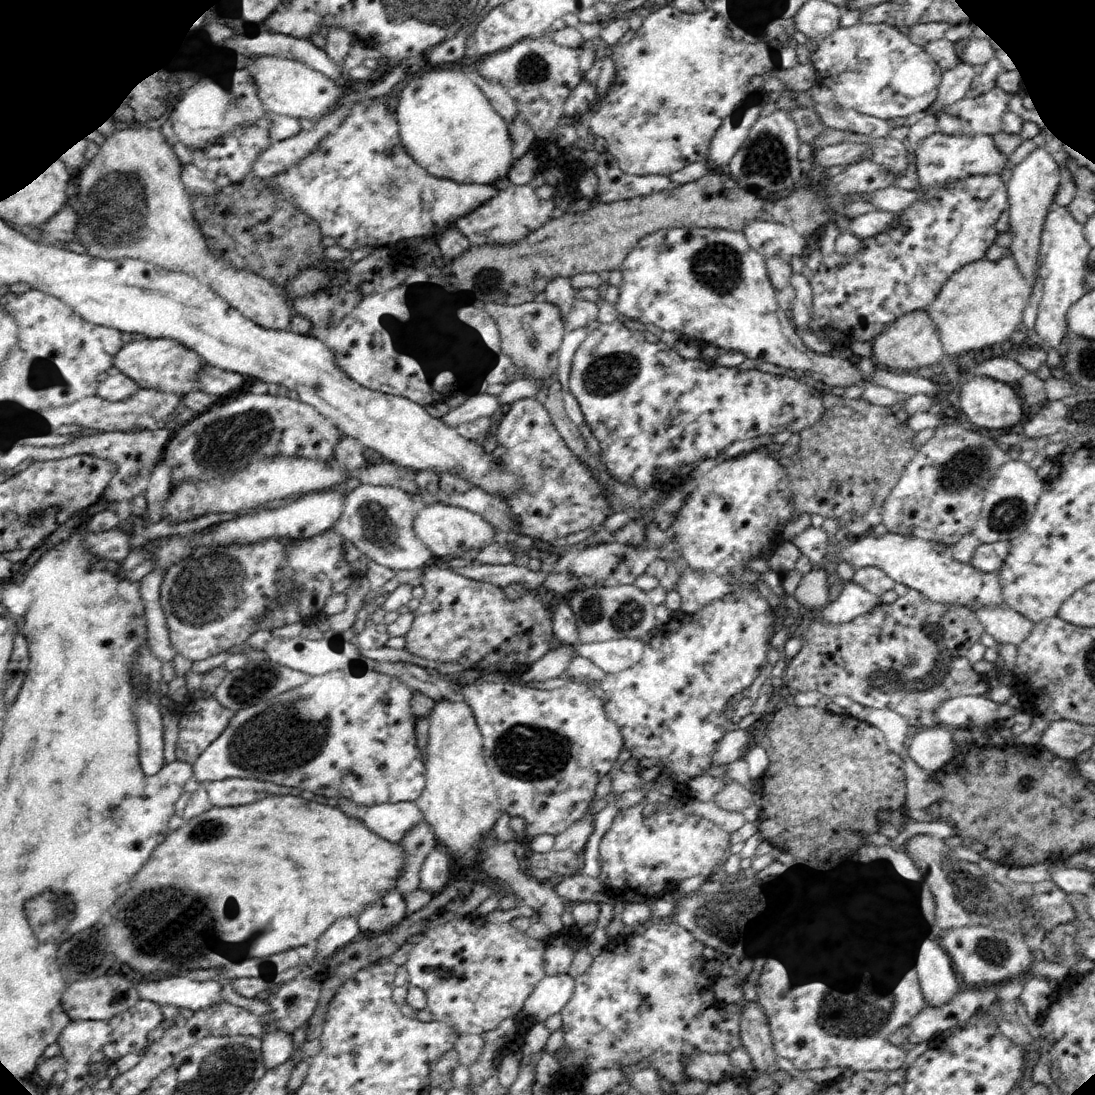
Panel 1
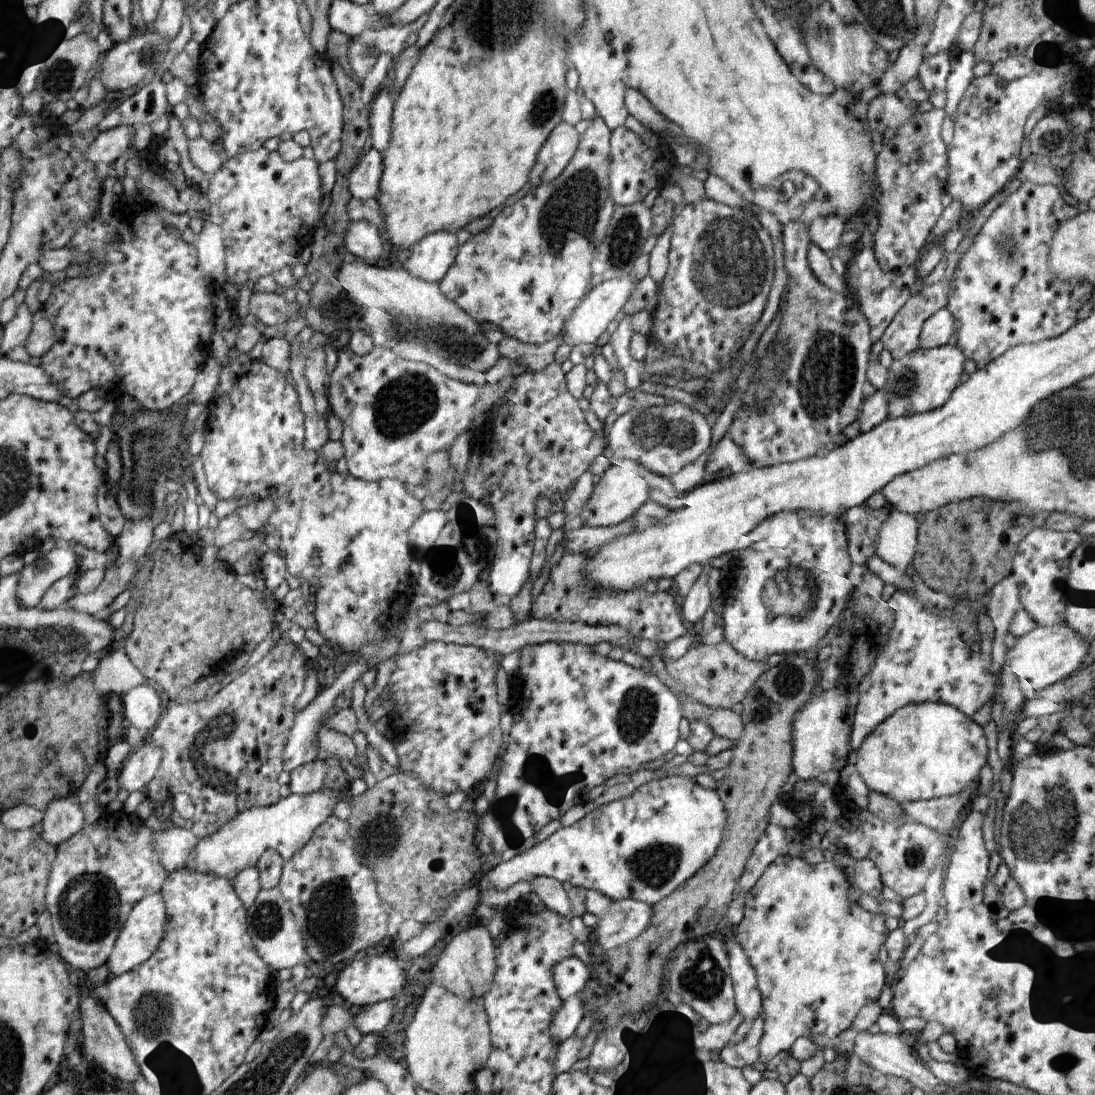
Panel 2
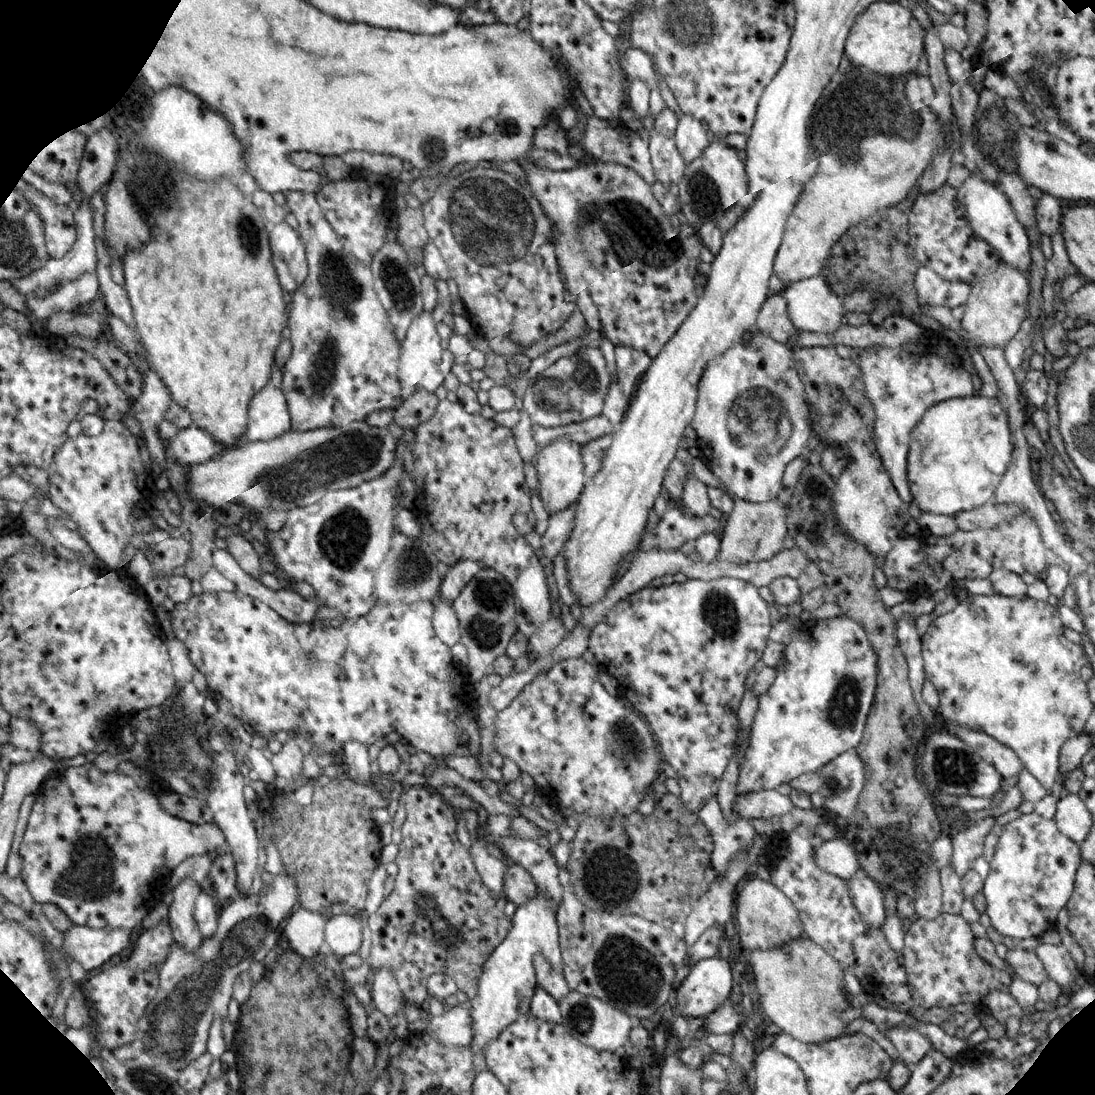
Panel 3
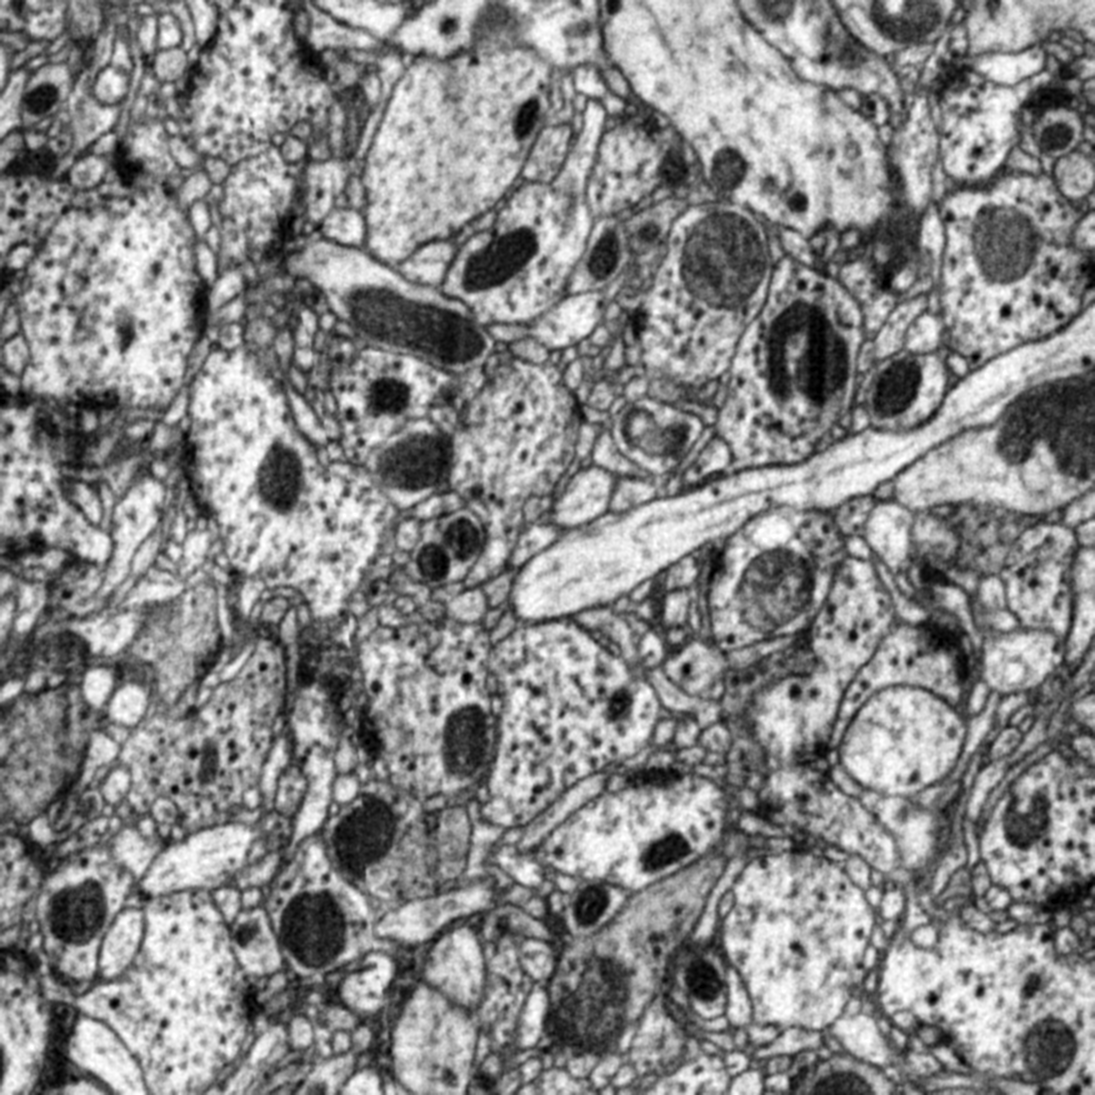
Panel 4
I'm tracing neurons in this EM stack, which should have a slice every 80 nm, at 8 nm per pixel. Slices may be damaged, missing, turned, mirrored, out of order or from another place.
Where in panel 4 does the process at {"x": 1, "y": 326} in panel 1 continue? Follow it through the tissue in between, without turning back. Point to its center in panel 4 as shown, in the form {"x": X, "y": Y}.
{"x": 1094, "y": 229}

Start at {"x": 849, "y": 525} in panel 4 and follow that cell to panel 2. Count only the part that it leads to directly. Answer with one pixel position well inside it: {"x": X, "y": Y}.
{"x": 863, "y": 524}

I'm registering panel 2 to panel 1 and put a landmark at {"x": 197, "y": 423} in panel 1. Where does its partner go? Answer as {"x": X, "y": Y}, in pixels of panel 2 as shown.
{"x": 867, "y": 363}

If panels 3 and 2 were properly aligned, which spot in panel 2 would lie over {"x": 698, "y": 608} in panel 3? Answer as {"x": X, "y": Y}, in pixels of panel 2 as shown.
{"x": 618, "y": 694}

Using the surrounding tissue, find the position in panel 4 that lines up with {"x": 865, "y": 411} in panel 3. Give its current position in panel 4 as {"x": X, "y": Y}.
{"x": 867, "y": 647}

